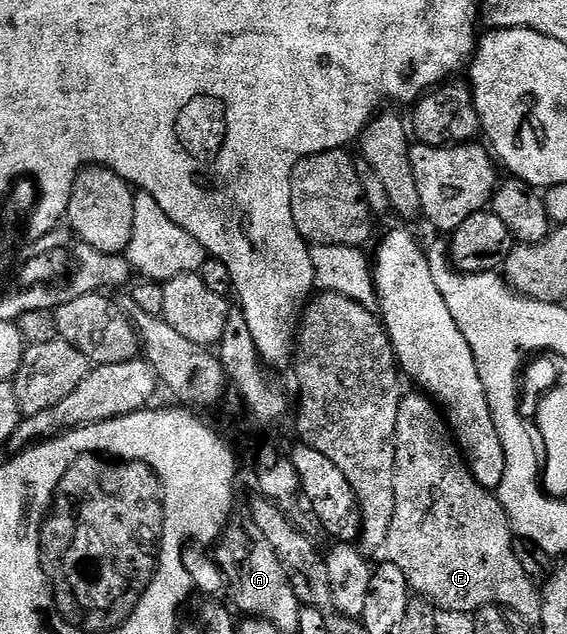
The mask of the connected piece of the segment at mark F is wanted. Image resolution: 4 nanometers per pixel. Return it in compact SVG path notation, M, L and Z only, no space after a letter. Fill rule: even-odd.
M414 392L400 400L397 411L395 506L386 560L401 567L408 586L442 612L471 615L486 605L542 606L540 586L525 575L513 551L515 537L499 498L473 479L435 402Z

